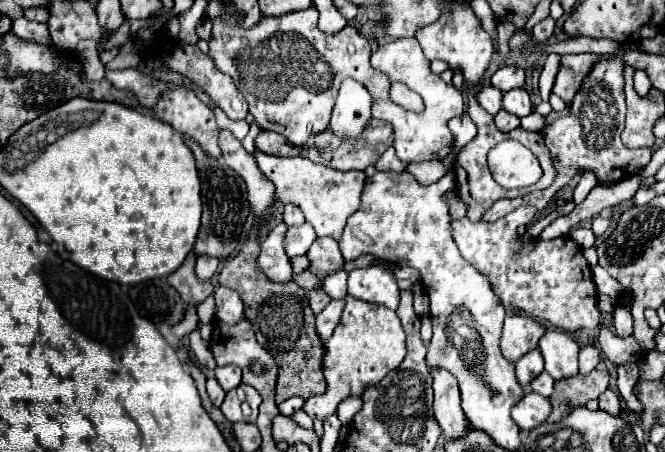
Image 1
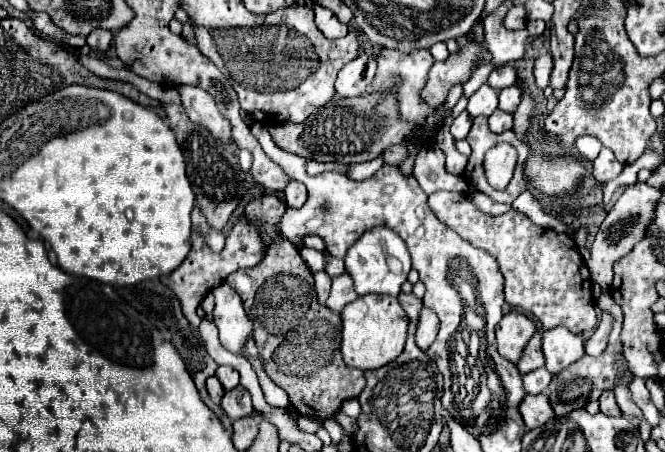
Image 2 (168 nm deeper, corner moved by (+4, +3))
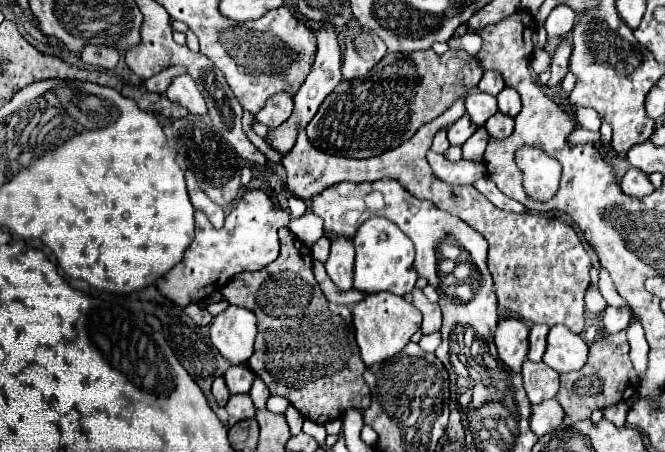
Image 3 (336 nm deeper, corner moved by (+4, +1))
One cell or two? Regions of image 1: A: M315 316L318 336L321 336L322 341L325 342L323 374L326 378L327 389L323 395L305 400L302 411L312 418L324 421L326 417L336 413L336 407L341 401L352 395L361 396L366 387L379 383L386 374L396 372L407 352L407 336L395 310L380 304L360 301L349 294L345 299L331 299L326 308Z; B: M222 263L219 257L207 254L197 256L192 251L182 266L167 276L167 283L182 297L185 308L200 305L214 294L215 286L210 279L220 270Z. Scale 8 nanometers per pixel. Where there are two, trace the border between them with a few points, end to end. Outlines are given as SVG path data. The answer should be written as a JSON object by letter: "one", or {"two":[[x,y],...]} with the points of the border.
{"A":{"two":[[345,299],[339,321],[333,328],[332,334],[324,341]]},"B":{"two":[[197,256],[194,266],[195,274],[202,280],[209,280]]}}

